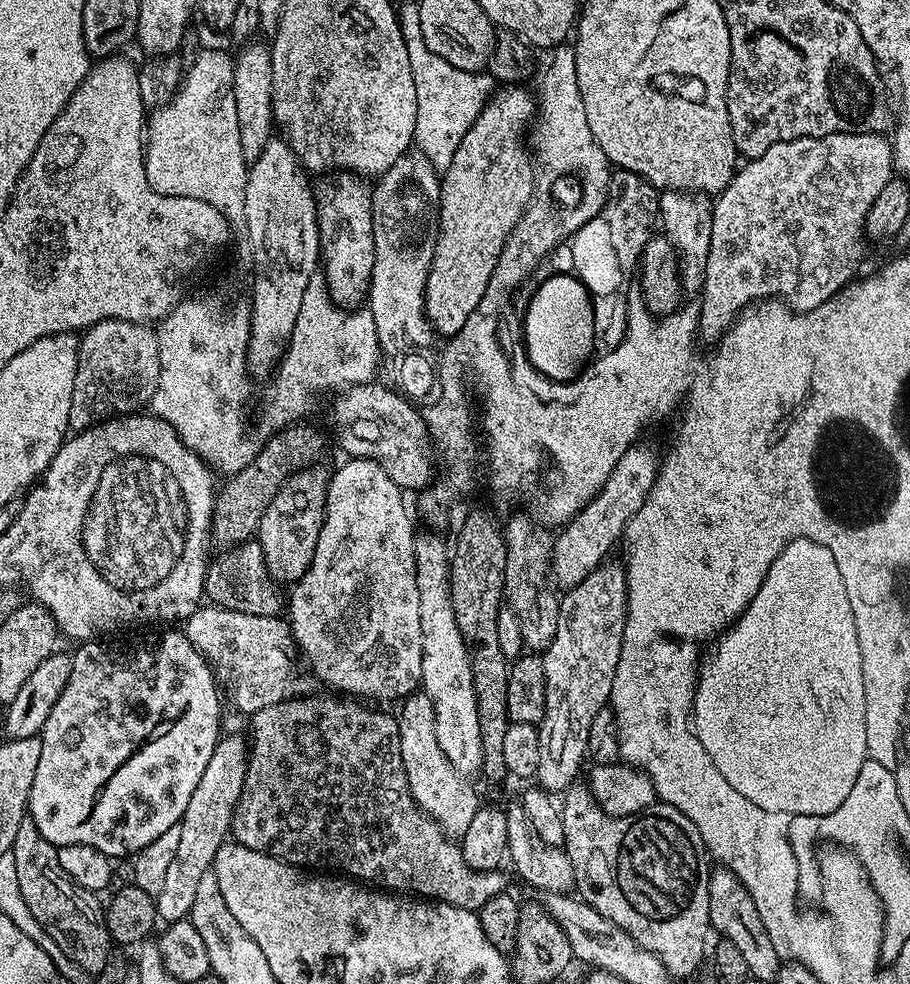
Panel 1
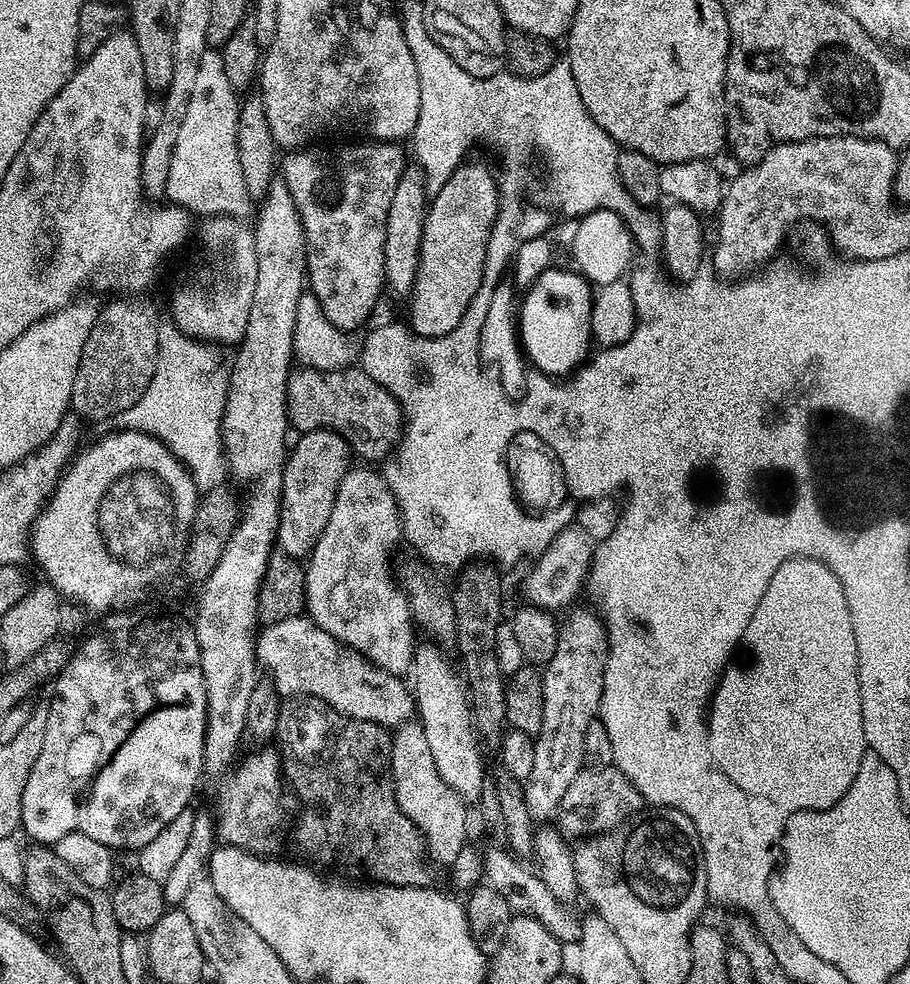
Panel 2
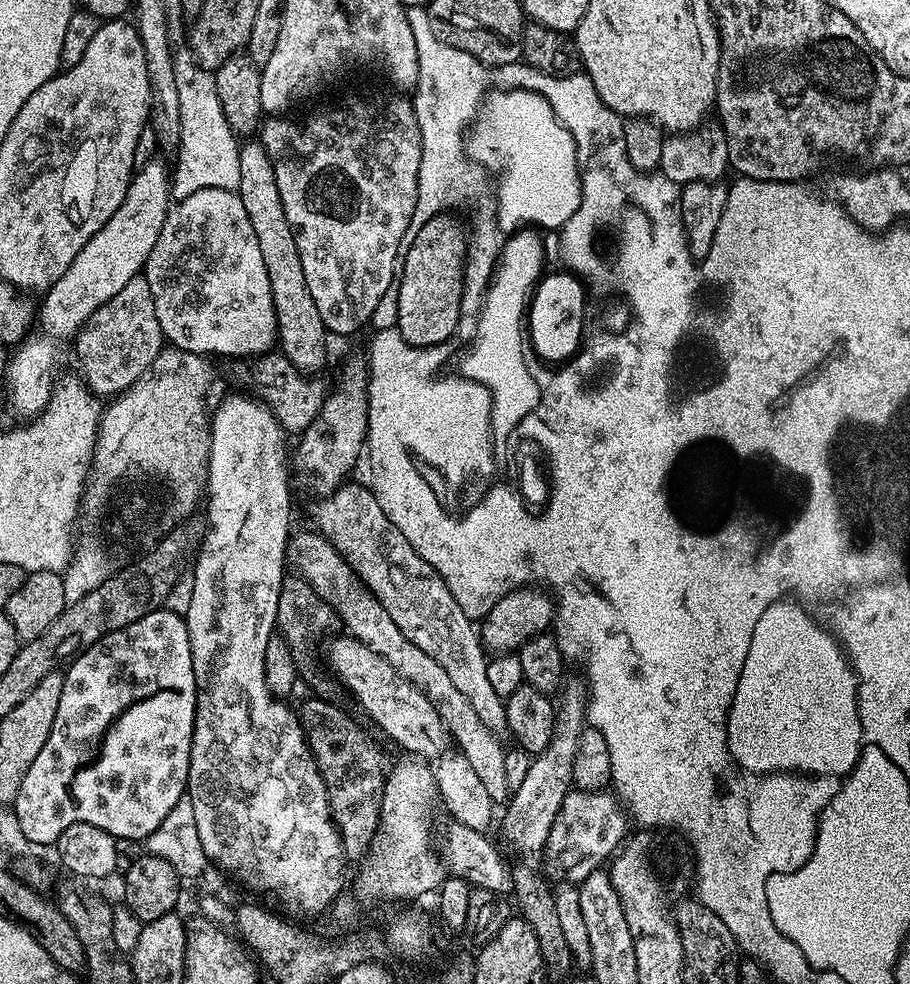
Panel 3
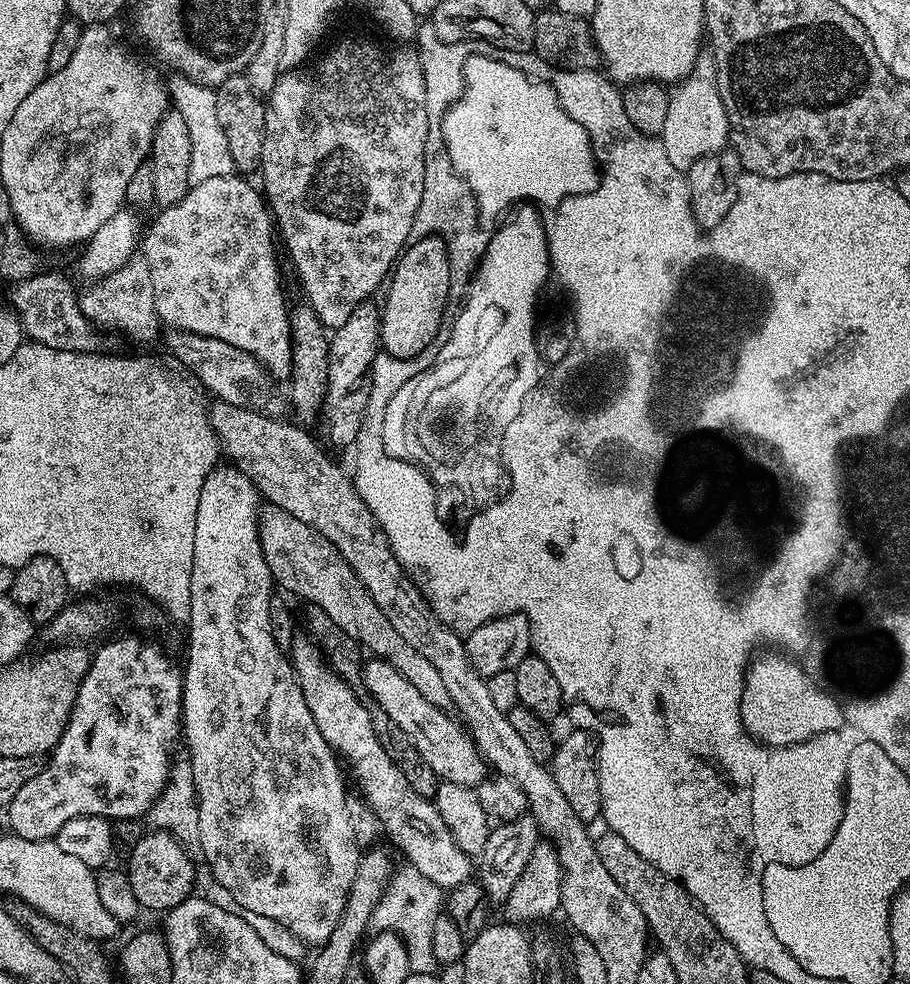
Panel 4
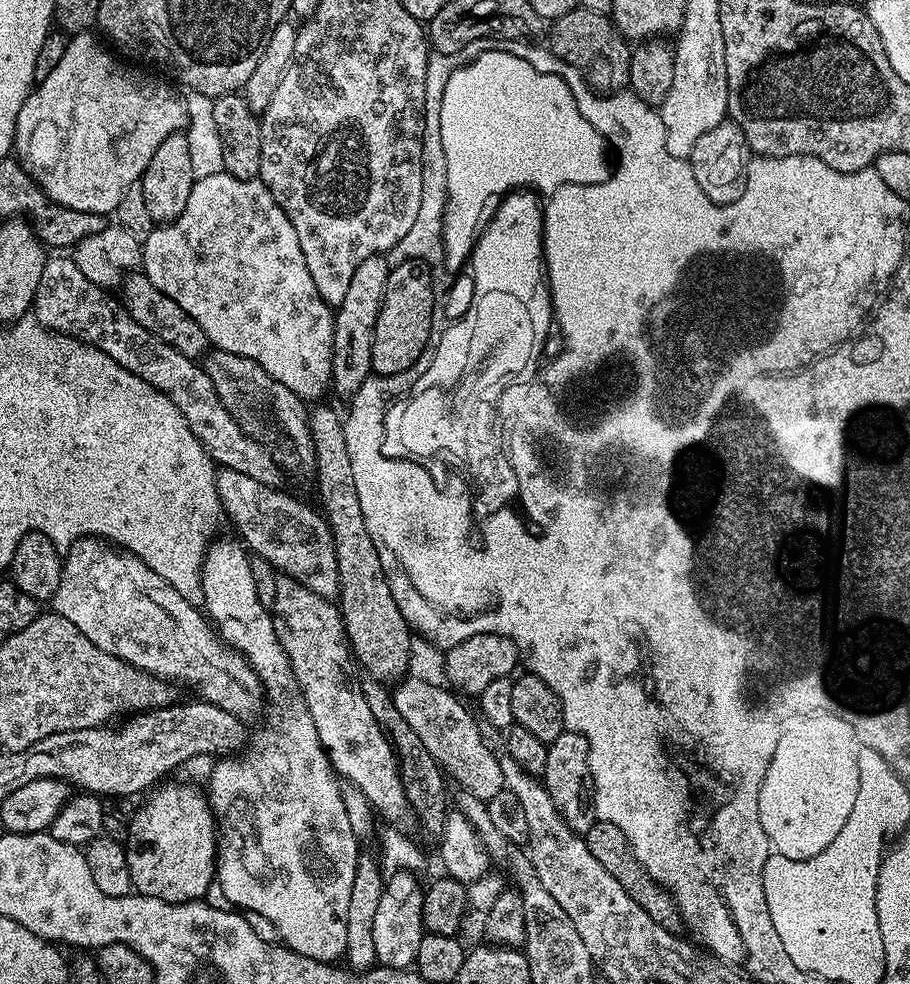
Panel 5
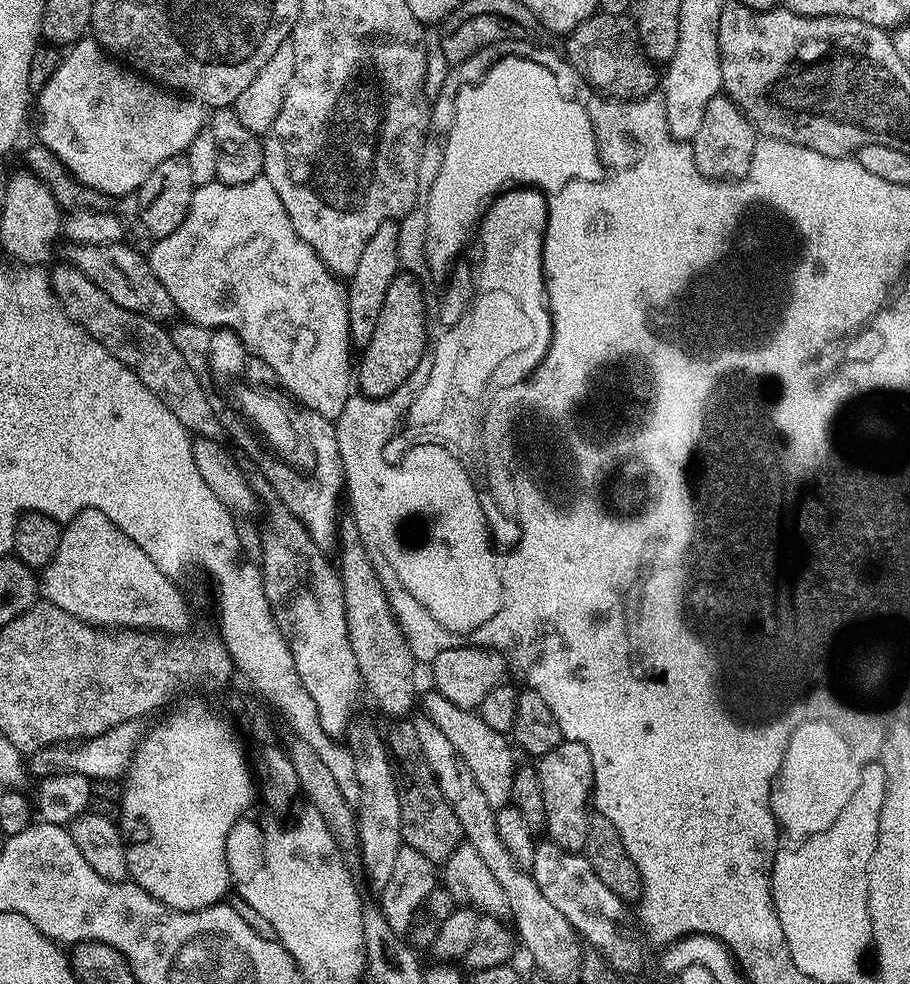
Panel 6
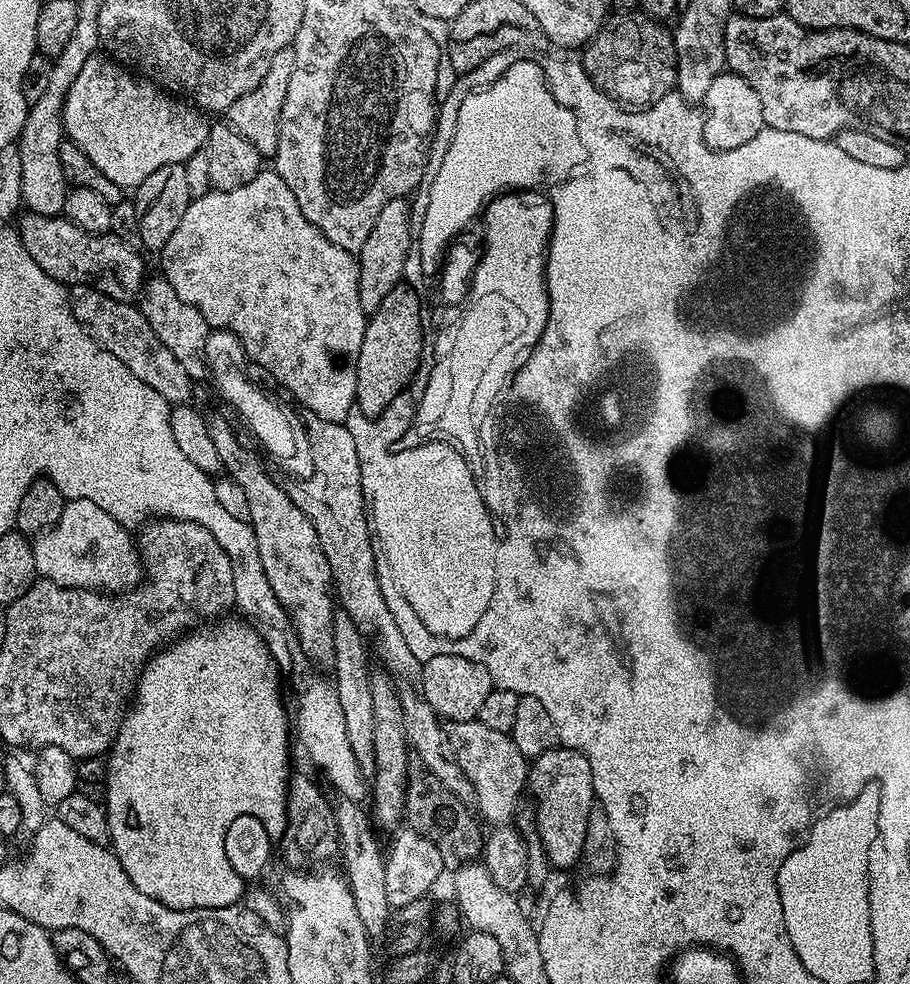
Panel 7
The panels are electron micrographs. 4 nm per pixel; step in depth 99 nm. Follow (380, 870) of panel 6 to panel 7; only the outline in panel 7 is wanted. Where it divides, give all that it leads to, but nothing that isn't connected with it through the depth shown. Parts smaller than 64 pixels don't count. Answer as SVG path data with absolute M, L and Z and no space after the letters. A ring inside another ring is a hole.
M338 610L332 619L334 634L334 658L330 662L332 672L336 675L334 687L338 694L338 702L342 706L342 714L346 717L346 734L350 737L350 746L354 749L354 758L358 758L361 774L366 778L375 777L374 766L374 701L370 691L370 678L373 665L368 665L370 644L364 635L354 626L354 622L343 610Z

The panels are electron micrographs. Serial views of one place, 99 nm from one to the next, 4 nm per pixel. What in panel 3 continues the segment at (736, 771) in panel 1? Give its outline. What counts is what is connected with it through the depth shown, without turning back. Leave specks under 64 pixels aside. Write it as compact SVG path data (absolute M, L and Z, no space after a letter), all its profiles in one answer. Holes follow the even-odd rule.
M776 606L766 612L754 632L754 644L746 672L738 686L730 742L734 754L750 768L812 768L824 772L846 770L856 756L858 722L854 714L852 678L830 638L812 630L812 624L792 606Z

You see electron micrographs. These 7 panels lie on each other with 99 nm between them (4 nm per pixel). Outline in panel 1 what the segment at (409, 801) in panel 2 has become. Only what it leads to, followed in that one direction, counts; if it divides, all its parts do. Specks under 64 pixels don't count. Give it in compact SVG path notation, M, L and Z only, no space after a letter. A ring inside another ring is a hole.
M423 690L413 691L412 695L403 697L398 711L398 734L400 735L400 753L402 766L406 770L406 782L416 805L444 831L446 836L459 838L466 834L474 814L482 806L482 799L472 789L473 781L458 775L438 746L438 736L434 734L434 706L432 699Z

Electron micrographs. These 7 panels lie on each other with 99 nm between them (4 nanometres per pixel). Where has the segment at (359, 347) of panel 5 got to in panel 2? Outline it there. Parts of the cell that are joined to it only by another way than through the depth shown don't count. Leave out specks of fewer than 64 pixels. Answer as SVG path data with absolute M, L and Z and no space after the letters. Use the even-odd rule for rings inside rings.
M331 428L305 432L299 439L293 448L291 445L284 462L280 513L277 516L274 540L279 551L287 556L304 558L311 553L322 530L326 530L326 522L330 522L340 484L350 470L350 449L344 438Z

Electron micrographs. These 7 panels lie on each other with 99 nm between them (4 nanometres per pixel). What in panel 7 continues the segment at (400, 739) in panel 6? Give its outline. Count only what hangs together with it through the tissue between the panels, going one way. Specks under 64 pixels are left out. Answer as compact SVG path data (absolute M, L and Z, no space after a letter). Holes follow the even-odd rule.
M412 758L408 762L408 785L404 799L404 820L407 827L418 834L430 838L446 862L453 865L473 863L483 853L485 833L480 833L481 821L474 815L473 809L450 792L434 776L421 760Z

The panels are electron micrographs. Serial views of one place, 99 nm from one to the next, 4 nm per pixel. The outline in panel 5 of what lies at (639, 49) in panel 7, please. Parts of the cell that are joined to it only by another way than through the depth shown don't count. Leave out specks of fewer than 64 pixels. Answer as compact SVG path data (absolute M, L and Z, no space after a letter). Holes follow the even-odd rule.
M579 6L572 8L557 20L551 21L546 32L546 44L555 56L562 58L562 62L582 73L593 89L611 94L627 85L632 48L608 16L600 16L594 10Z

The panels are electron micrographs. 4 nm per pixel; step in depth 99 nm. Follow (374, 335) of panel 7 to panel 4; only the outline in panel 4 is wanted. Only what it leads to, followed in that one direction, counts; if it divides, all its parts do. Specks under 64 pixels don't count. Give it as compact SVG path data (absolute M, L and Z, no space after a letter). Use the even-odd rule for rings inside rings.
M426 234L405 247L390 273L388 293L380 308L380 347L394 358L415 361L425 355L432 343L437 343L436 335L444 324L444 311L452 292L452 276L454 280L454 264L450 258L448 261L447 247L441 236Z

